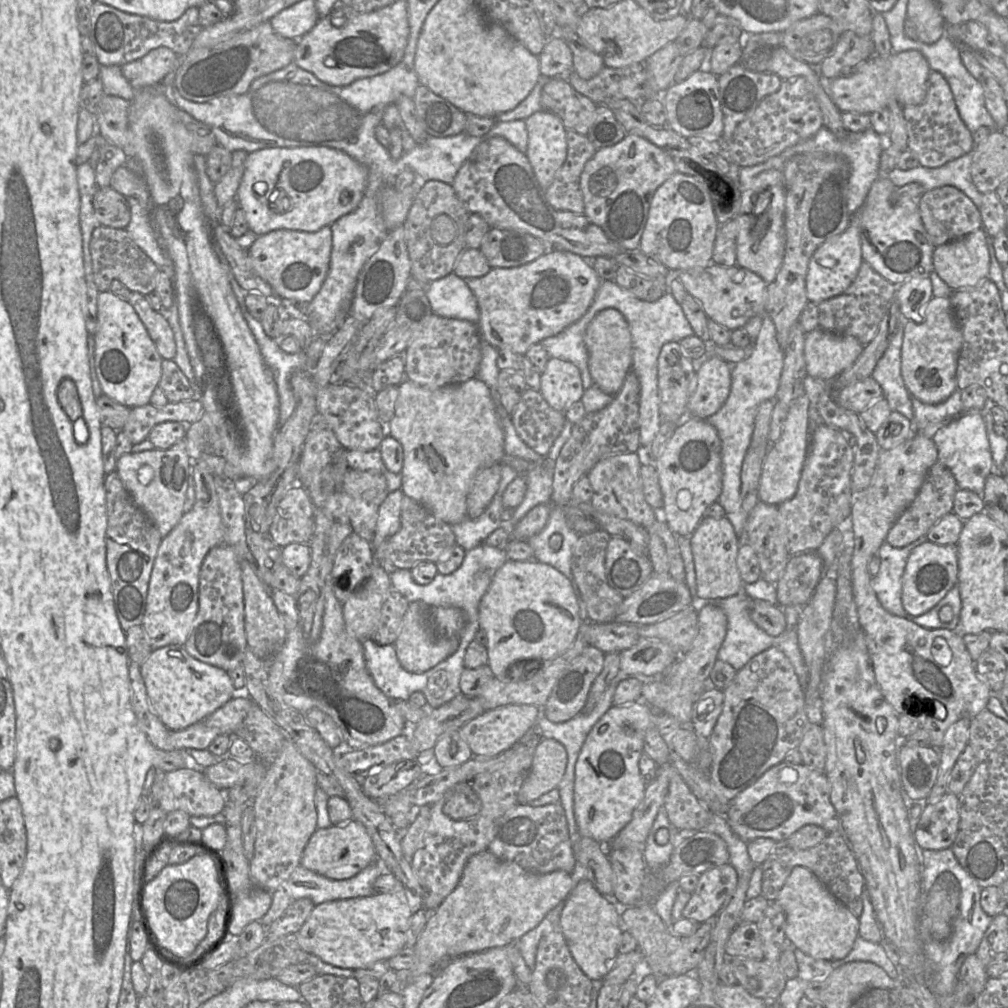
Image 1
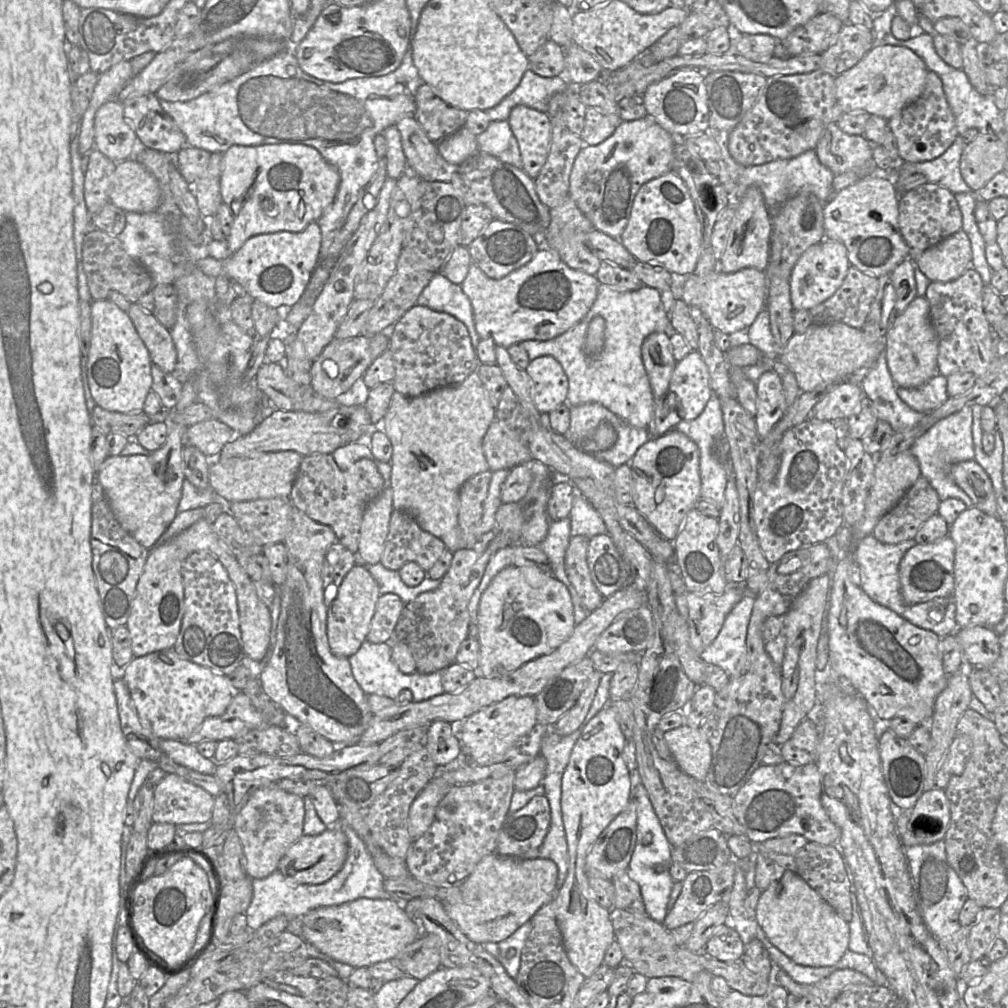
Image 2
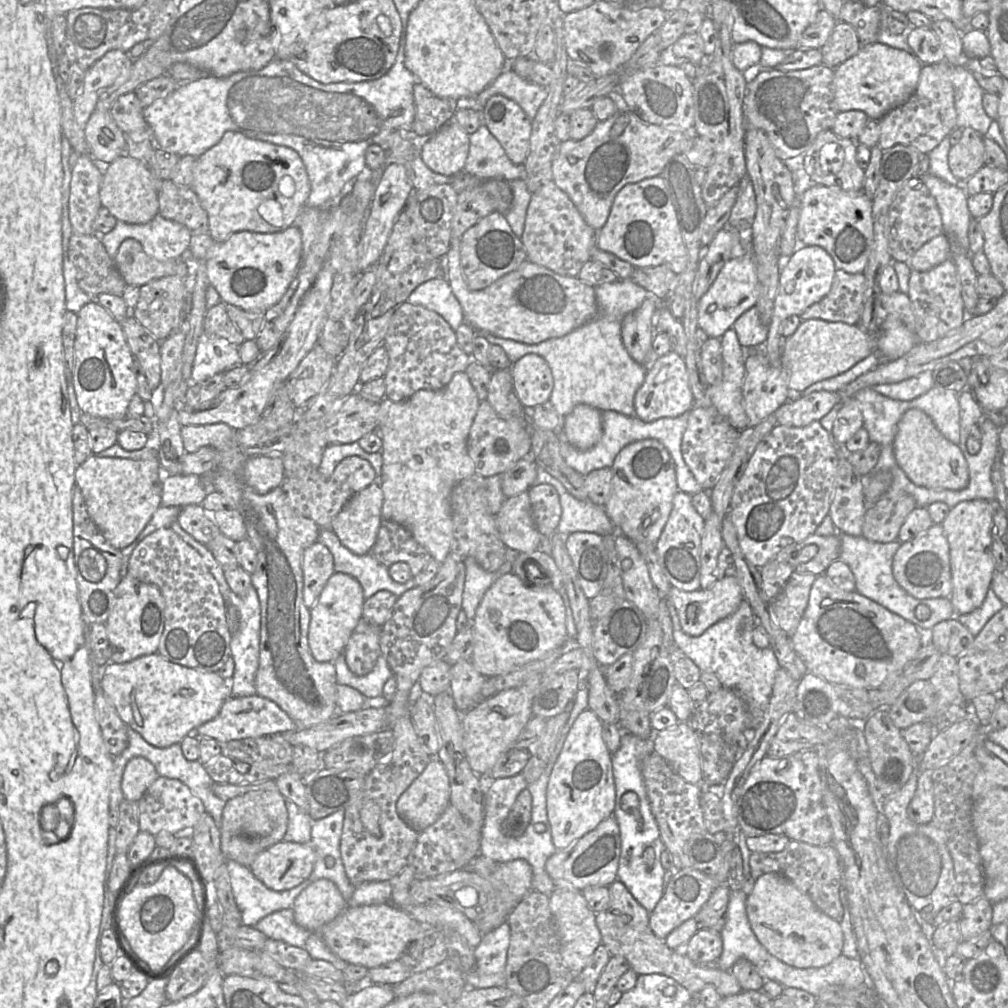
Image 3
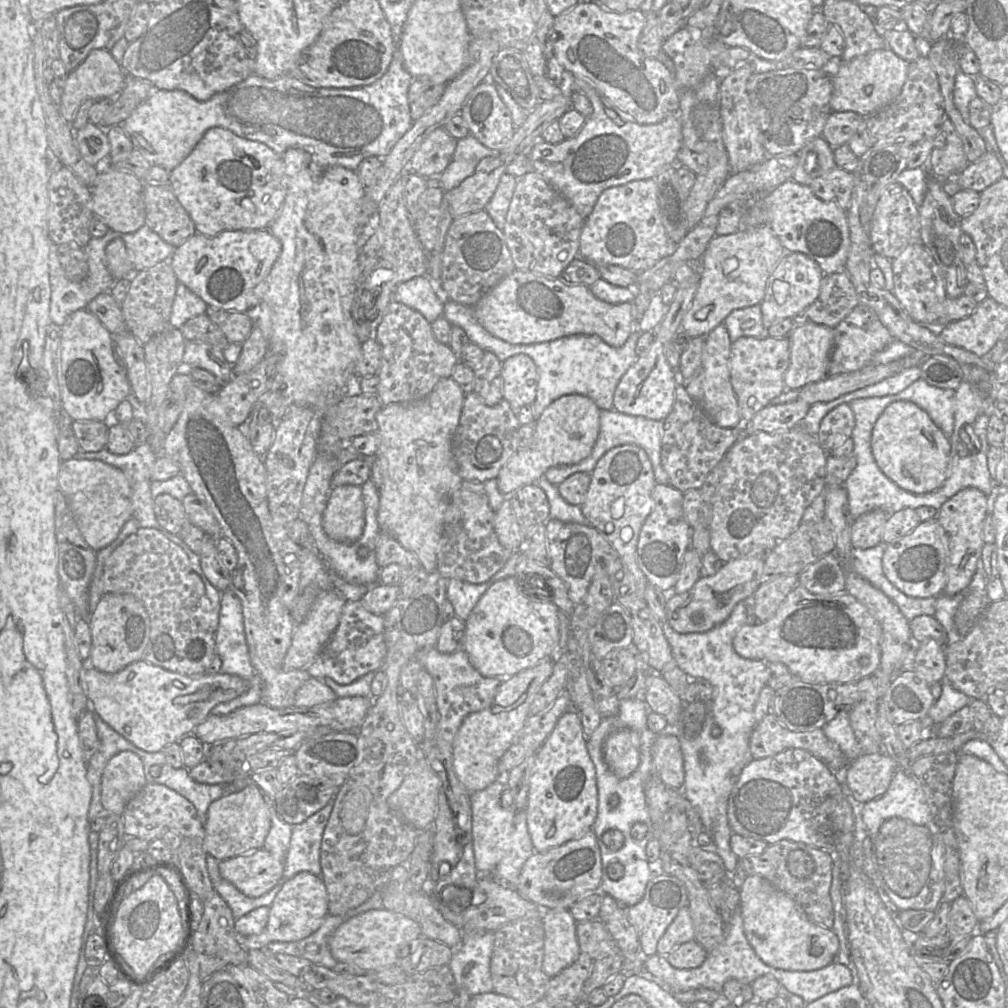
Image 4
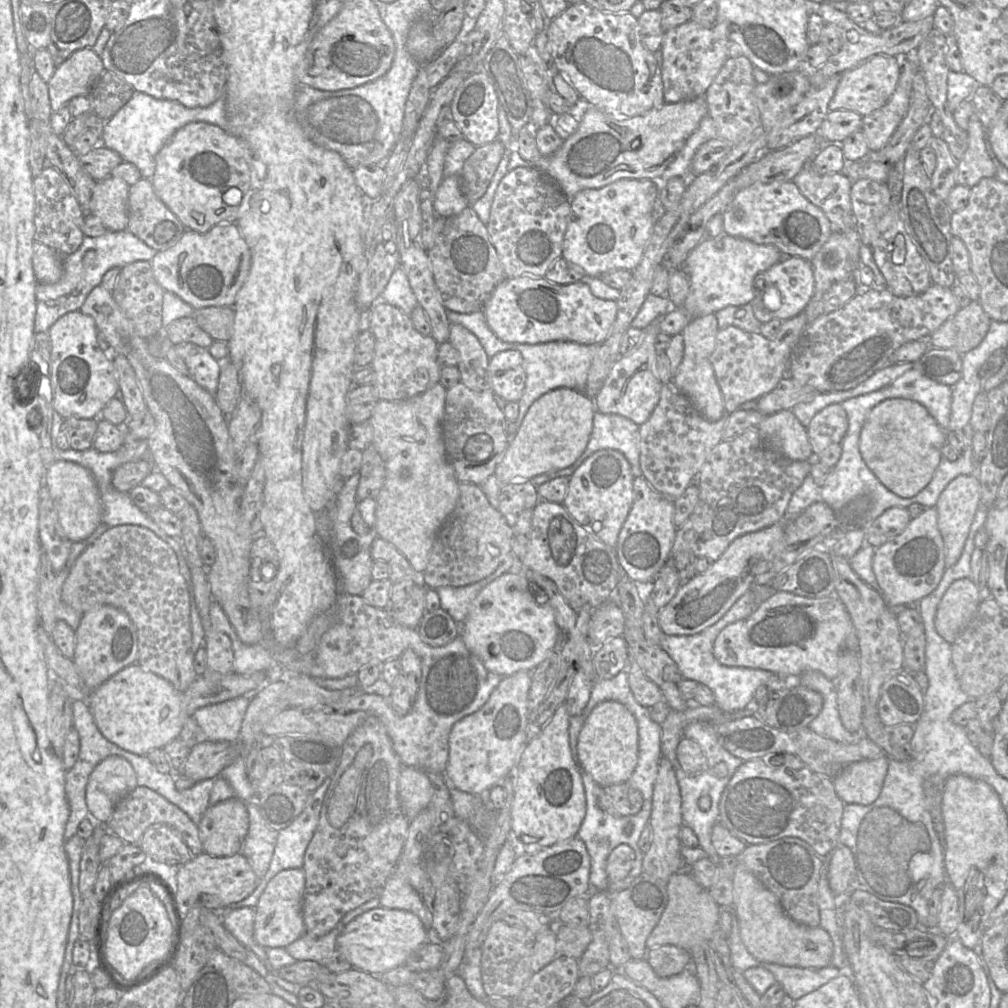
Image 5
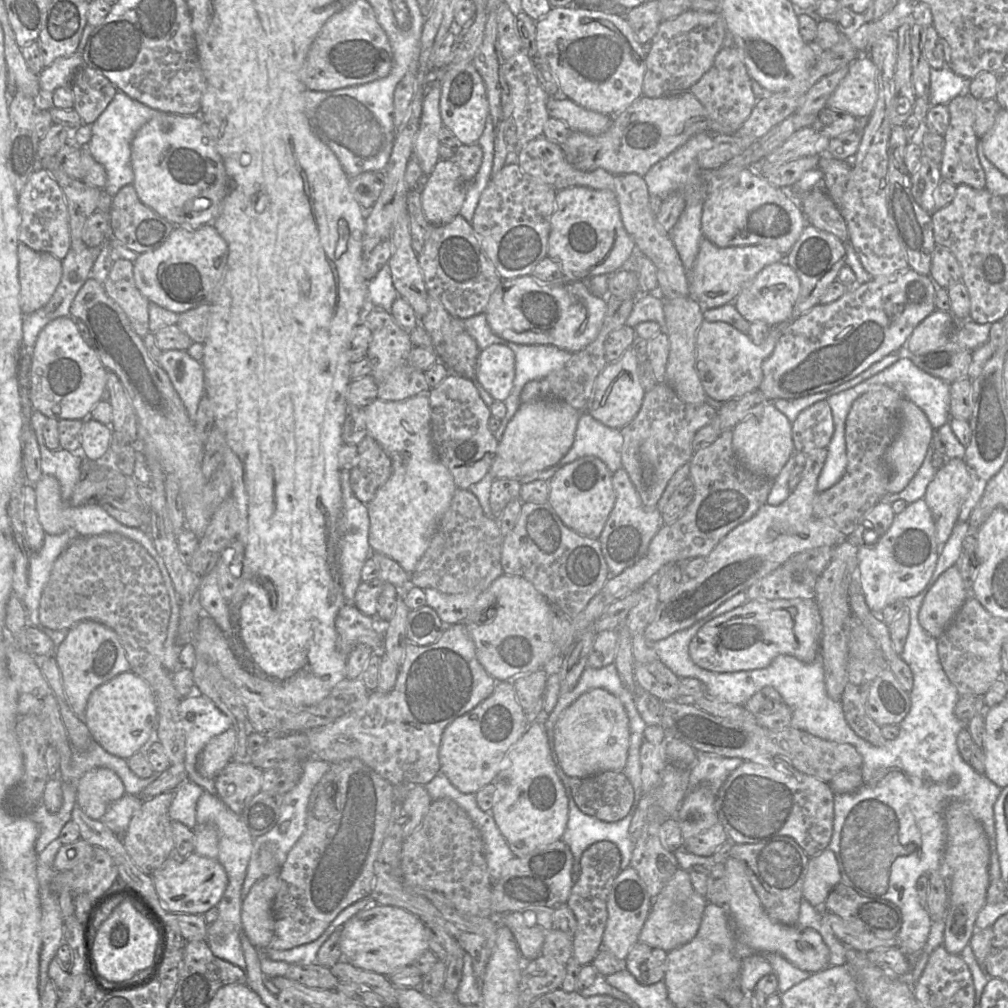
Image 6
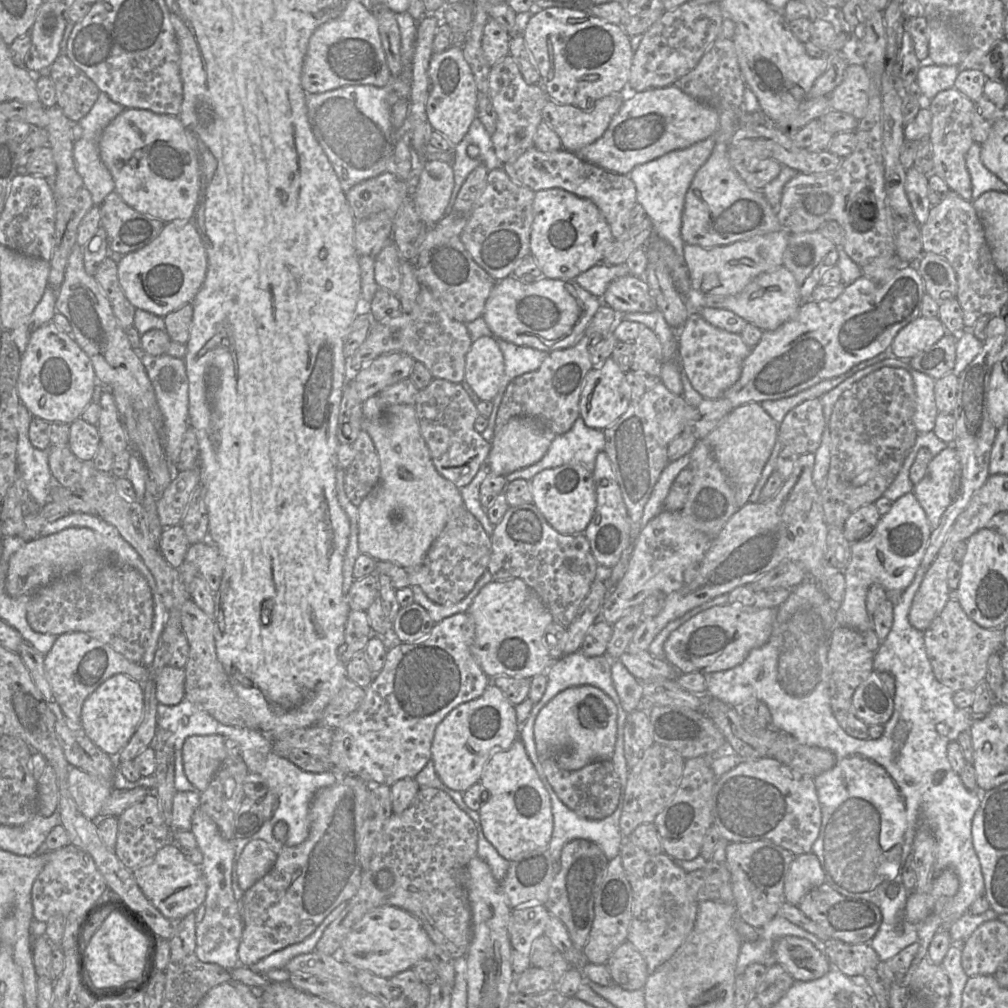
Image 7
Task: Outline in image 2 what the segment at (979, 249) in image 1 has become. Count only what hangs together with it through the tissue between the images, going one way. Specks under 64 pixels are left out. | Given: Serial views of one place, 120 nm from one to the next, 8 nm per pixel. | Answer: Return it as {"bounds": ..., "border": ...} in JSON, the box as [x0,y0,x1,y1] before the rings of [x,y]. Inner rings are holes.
{"bounds":[914,230,972,282],"border":[[[960,230],[920,253],[914,264],[931,282],[950,282],[972,266],[968,235]]]}

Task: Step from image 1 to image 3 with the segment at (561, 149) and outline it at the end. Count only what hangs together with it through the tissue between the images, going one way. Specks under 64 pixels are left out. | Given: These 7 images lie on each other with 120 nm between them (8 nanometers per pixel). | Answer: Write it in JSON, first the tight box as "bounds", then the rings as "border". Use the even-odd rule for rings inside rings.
{"bounds":[481,96,532,165],"border":[[[491,96],[481,111],[482,124],[499,141],[508,158],[524,165],[529,152],[532,122],[523,109],[506,96]]]}

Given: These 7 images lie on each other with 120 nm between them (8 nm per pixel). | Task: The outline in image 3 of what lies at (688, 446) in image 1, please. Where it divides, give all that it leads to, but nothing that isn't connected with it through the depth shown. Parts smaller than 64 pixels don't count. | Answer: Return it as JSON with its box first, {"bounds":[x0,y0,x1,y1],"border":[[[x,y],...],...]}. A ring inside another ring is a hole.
{"bounds":[604,439,679,560],"border":[[[647,439],[624,447],[616,456],[611,469],[612,491],[604,505],[605,513],[613,525],[634,543],[644,560],[644,557],[650,556],[651,550],[655,550],[655,544],[672,511],[674,495],[679,491],[674,462],[668,450],[659,441]]]}

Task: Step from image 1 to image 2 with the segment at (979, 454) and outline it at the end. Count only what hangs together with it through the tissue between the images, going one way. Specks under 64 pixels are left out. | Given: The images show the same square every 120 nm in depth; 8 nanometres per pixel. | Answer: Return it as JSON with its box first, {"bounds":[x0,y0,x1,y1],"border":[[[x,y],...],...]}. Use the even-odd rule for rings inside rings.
{"bounds":[915,407,975,491],"border":[[[964,407],[962,410],[936,422],[925,432],[924,436],[917,441],[915,453],[919,459],[920,471],[933,484],[949,481],[950,484],[954,484],[954,486],[957,487],[957,490],[963,491],[952,479],[949,474],[949,468],[958,462],[974,460],[975,452],[972,423],[973,416],[971,408]]]}

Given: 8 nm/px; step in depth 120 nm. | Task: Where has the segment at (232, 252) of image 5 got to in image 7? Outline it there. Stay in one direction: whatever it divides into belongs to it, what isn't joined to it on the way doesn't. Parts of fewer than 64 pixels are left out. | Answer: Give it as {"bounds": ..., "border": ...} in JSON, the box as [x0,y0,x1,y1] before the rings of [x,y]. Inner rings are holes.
{"bounds":[117,220,207,317],"border":[[[173,220],[165,223],[160,234],[148,245],[123,255],[117,262],[117,273],[126,298],[136,309],[165,317],[186,304],[192,304],[205,280],[207,266],[206,247],[196,223],[190,220]]]}

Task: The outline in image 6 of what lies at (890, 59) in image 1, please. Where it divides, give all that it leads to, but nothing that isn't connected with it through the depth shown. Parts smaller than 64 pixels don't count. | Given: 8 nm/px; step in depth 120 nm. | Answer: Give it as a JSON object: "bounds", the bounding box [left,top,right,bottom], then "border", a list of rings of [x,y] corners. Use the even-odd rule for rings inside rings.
{"bounds":[827,55,878,118],"border":[[[863,55],[848,66],[848,73],[827,100],[827,107],[845,111],[856,118],[869,117],[878,97],[878,69],[872,59]]]}

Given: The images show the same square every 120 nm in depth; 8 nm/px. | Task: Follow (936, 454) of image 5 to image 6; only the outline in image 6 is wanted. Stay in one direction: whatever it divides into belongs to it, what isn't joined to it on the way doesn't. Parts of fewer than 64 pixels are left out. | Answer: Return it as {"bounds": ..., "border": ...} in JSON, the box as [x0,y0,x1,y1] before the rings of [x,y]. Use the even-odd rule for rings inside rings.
{"bounds":[884,398,935,494],"border":[[[903,398],[900,403],[899,422],[899,435],[887,448],[884,455],[884,462],[889,472],[886,491],[890,494],[901,492],[917,473],[931,447],[935,432],[925,413],[907,398]]]}

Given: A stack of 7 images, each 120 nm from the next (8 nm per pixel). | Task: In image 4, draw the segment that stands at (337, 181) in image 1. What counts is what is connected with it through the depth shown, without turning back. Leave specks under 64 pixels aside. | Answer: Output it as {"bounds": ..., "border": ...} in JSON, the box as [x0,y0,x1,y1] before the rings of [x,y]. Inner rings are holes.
{"bounds":[169,127,285,237],"border":[[[213,127],[206,131],[192,152],[170,171],[169,184],[192,219],[197,234],[212,237],[223,231],[267,230],[284,203],[285,163],[282,156],[269,146],[241,138],[225,128]]]}

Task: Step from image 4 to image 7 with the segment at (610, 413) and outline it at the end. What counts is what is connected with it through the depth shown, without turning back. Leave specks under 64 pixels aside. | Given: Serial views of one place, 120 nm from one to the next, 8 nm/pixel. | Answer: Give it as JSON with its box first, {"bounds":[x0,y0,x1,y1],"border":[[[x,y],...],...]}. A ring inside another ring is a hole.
{"bounds":[506,417,605,481],"border":[[[580,417],[571,429],[556,436],[547,453],[537,463],[517,470],[507,475],[506,481],[522,479],[530,481],[545,469],[555,468],[566,464],[577,464],[592,472],[596,458],[605,448],[603,431],[589,428]]]}

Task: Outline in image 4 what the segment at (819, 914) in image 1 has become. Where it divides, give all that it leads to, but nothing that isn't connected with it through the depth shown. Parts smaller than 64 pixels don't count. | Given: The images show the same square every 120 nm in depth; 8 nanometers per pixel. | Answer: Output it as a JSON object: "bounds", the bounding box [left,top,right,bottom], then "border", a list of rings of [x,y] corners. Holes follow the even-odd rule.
{"bounds":[740,875,839,971],"border":[[[748,875],[740,889],[743,928],[749,944],[767,965],[792,971],[813,971],[835,961],[839,940],[832,929],[816,924],[787,894],[759,875]]]}

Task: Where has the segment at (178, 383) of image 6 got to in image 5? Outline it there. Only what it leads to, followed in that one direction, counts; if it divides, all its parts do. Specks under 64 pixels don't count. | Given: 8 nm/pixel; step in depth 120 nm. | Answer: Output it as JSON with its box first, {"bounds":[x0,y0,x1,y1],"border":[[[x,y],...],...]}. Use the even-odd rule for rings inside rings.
{"bounds":[175,343,222,395],"border":[[[182,343],[175,348],[177,355],[186,363],[189,376],[202,388],[215,395],[222,365],[210,354],[208,348],[193,343]]]}

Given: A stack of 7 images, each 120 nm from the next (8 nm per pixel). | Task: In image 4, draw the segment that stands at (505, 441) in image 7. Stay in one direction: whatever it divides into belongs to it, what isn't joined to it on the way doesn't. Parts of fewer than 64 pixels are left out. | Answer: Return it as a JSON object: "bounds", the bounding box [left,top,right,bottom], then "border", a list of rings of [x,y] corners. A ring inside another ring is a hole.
{"bounds":[497,395,600,497],"border":[[[564,395],[542,412],[534,426],[530,446],[519,448],[497,476],[498,488],[505,497],[526,485],[536,483],[551,467],[577,464],[589,456],[599,435],[600,409],[586,396]]]}

